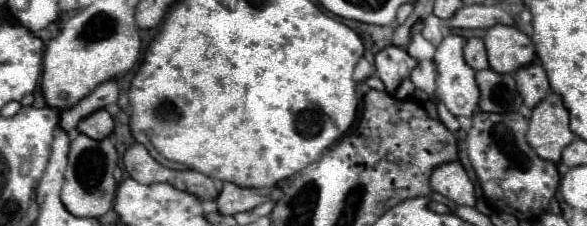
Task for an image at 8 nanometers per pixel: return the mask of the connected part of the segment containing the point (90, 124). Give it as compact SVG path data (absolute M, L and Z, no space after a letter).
M100 109L100 111L92 113L90 117L82 119L78 125L78 131L88 135L94 141L102 141L114 131L114 119L108 115L108 111Z

